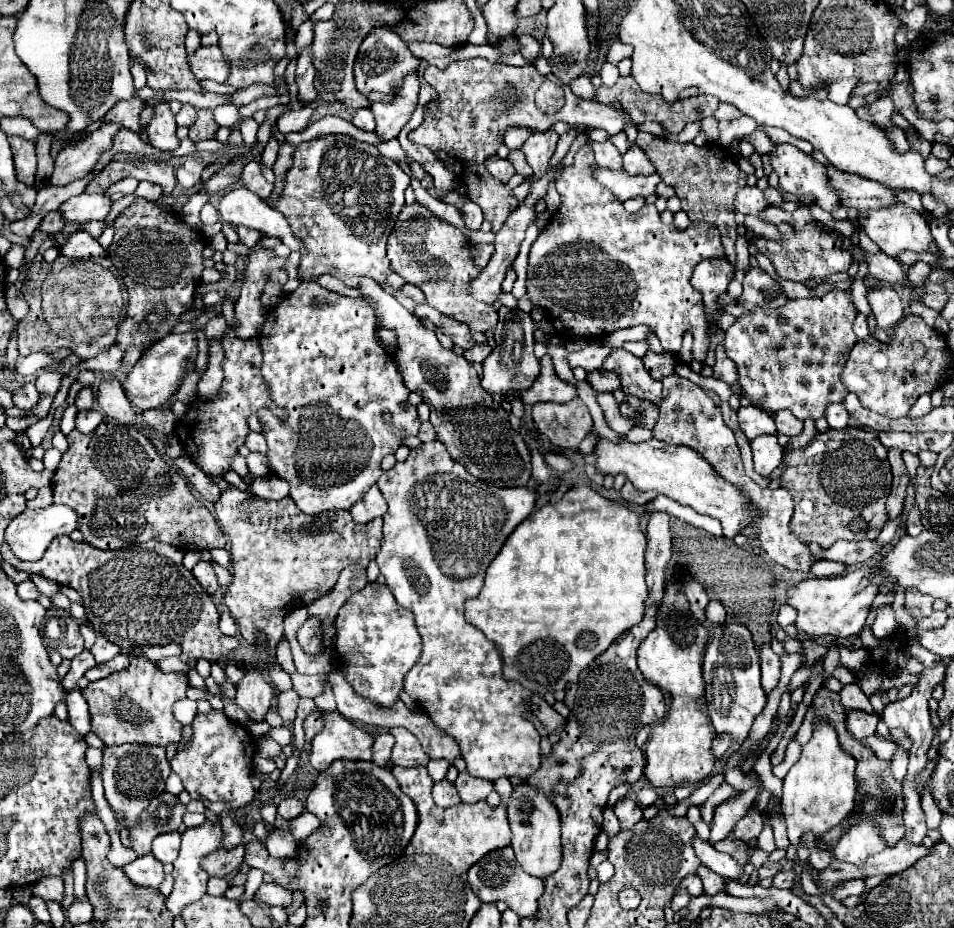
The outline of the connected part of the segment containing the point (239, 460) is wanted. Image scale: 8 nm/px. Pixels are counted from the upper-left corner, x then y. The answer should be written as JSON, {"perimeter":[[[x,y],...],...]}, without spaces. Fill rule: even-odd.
{"perimeter":[[[237,454],[235,457],[232,458],[231,468],[242,478],[250,475],[246,459],[240,454]]]}

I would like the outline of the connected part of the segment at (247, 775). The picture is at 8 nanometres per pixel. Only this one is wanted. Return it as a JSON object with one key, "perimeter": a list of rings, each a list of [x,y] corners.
{"perimeter":[[[222,711],[196,715],[192,727],[192,747],[178,751],[170,761],[172,771],[184,781],[184,789],[192,799],[200,799],[218,816],[225,810],[237,810],[248,805],[256,795],[252,785],[252,757],[256,743],[250,733],[236,721],[228,719]]]}

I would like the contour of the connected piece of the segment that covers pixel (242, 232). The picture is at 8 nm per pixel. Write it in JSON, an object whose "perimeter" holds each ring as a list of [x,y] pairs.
{"perimeter":[[[238,227],[238,237],[240,237],[240,243],[244,243],[246,247],[254,247],[258,243],[258,239],[262,237],[260,233],[252,231],[252,229],[244,229],[244,227]]]}

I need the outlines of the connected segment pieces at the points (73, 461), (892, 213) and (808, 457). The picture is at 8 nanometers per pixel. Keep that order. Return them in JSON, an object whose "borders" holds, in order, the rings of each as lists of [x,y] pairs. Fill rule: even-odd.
{"borders":[[[[106,419],[98,425],[96,431],[80,433],[74,429],[66,435],[66,439],[70,447],[52,477],[54,503],[70,505],[80,515],[78,529],[84,533],[84,541],[92,547],[122,549],[150,539],[168,543],[182,551],[204,551],[226,545],[224,533],[220,531],[216,519],[192,493],[186,479],[178,473],[178,469],[168,465],[166,459],[150,443],[150,439],[138,433],[134,427]]],[[[896,205],[892,209],[870,209],[868,217],[860,217],[860,225],[864,227],[864,231],[868,233],[868,237],[890,257],[898,259],[898,255],[902,251],[912,251],[912,253],[926,253],[930,251],[932,245],[932,235],[930,235],[930,227],[926,225],[926,221],[910,207],[906,205]]],[[[856,427],[846,429],[828,429],[826,433],[816,433],[816,437],[802,449],[788,449],[784,455],[786,467],[780,475],[780,487],[788,489],[794,497],[796,511],[790,521],[792,533],[804,541],[806,545],[818,543],[820,547],[828,549],[838,539],[846,541],[860,541],[860,539],[876,539],[886,517],[886,497],[892,485],[892,473],[886,459],[886,447],[880,443],[874,431],[864,431]]]]}

